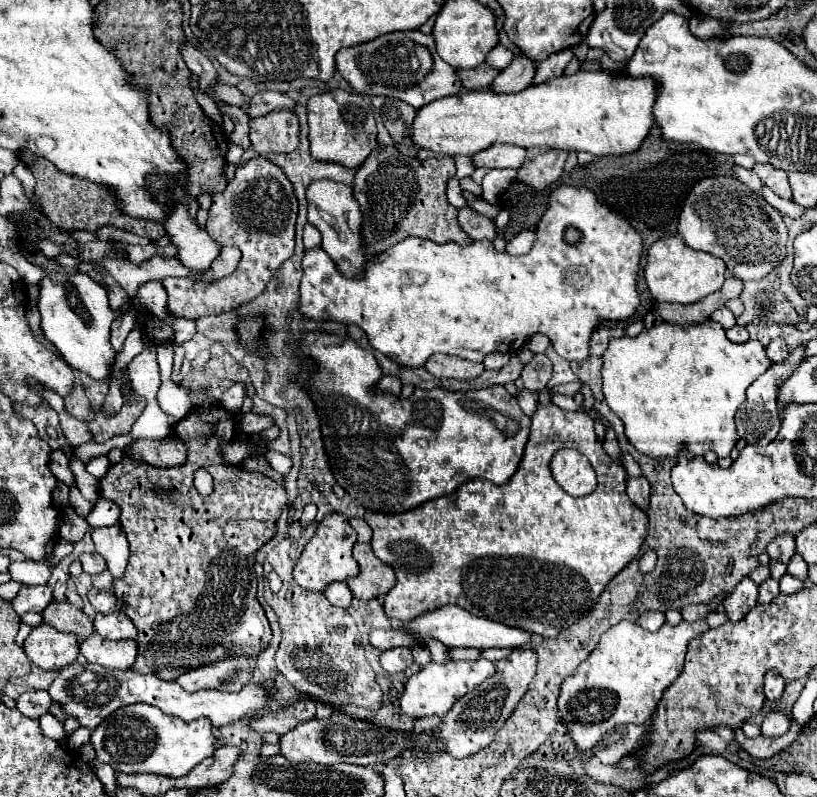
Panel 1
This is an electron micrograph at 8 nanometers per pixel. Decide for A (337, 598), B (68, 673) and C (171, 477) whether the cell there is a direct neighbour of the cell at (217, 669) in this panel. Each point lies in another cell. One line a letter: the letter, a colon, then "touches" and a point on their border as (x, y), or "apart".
A: apart
B: touches (210, 688)
C: touches (217, 661)

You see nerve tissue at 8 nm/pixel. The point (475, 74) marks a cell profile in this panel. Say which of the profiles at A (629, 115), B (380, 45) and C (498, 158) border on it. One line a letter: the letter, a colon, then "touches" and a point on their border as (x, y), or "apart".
A: touches (475, 90)
B: touches (460, 79)
C: apart

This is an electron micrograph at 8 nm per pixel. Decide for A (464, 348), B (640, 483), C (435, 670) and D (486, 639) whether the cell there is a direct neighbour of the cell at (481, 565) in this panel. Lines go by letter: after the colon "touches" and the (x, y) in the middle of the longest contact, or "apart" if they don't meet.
A: apart
B: touches (630, 497)
C: apart
D: touches (475, 616)

